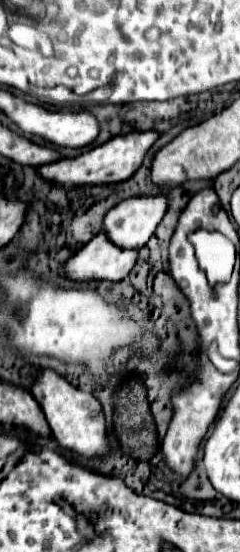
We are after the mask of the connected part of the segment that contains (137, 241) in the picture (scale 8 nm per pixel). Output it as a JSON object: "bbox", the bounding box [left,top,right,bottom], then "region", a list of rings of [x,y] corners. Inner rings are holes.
{"bbox":[104,196,166,250],"region":[[[166,196],[122,200],[104,216],[104,234],[118,248],[140,250],[152,238],[166,208]]]}

